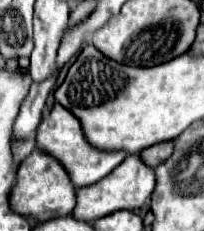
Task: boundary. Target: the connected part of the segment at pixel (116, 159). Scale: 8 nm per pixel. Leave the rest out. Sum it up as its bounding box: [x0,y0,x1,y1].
[37,104,127,188]

